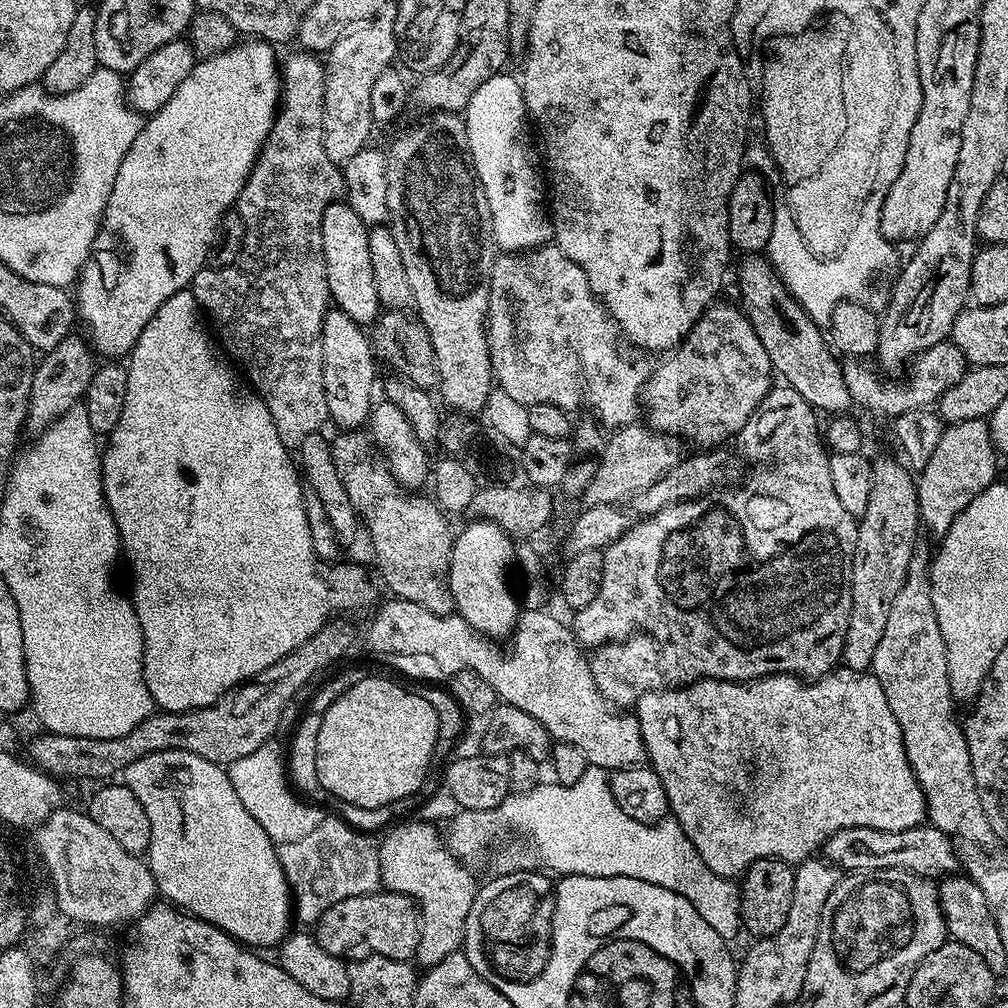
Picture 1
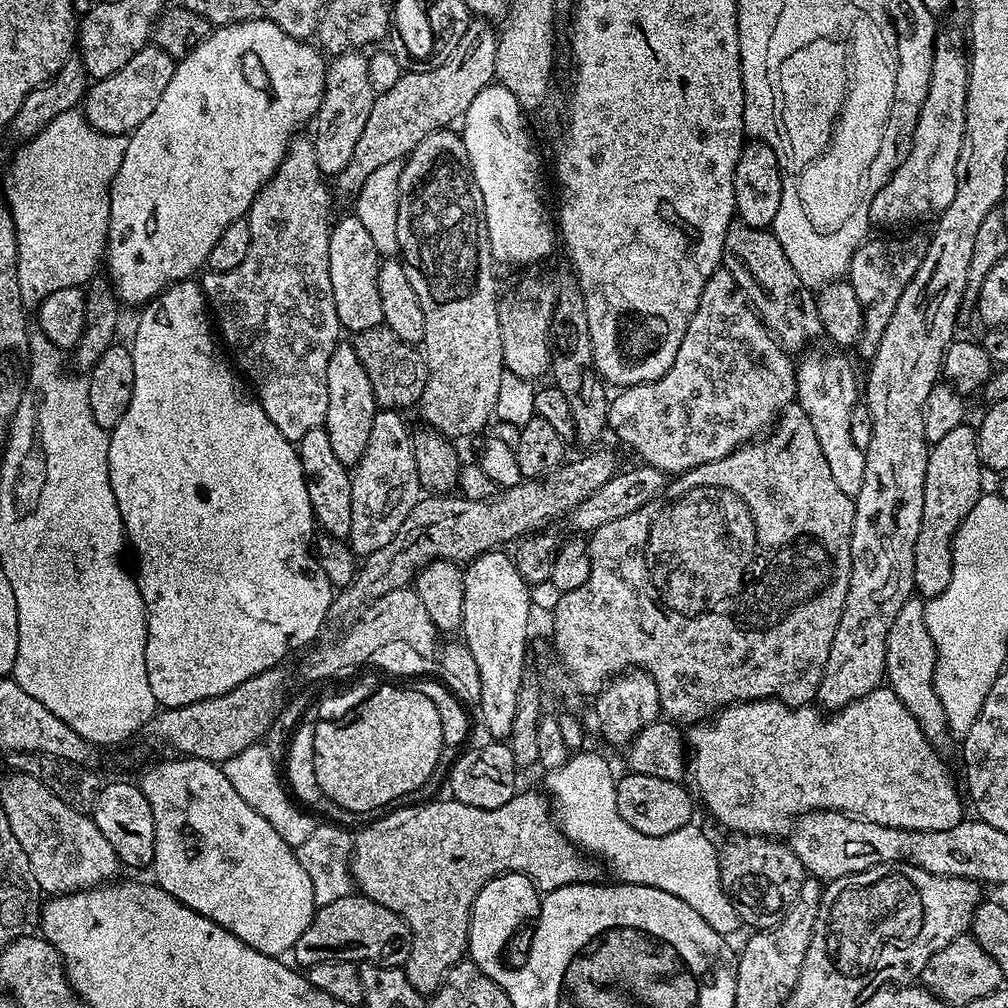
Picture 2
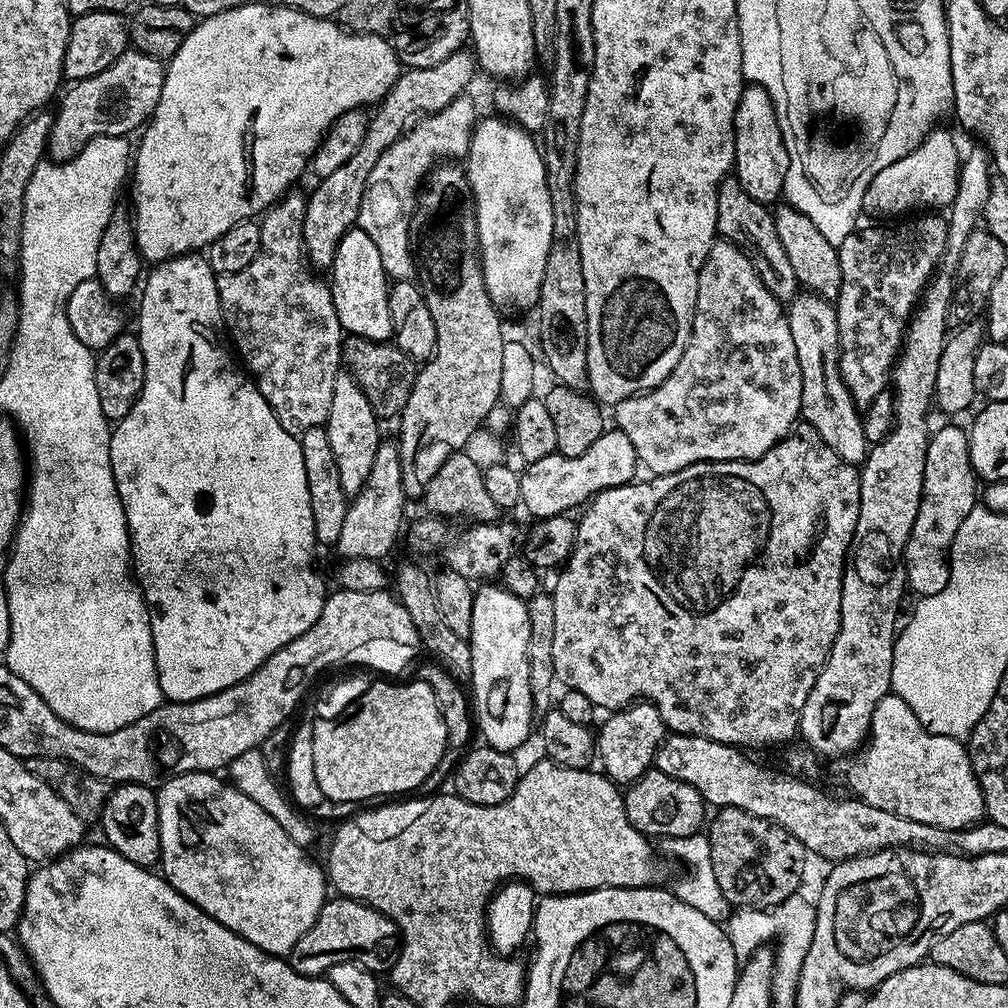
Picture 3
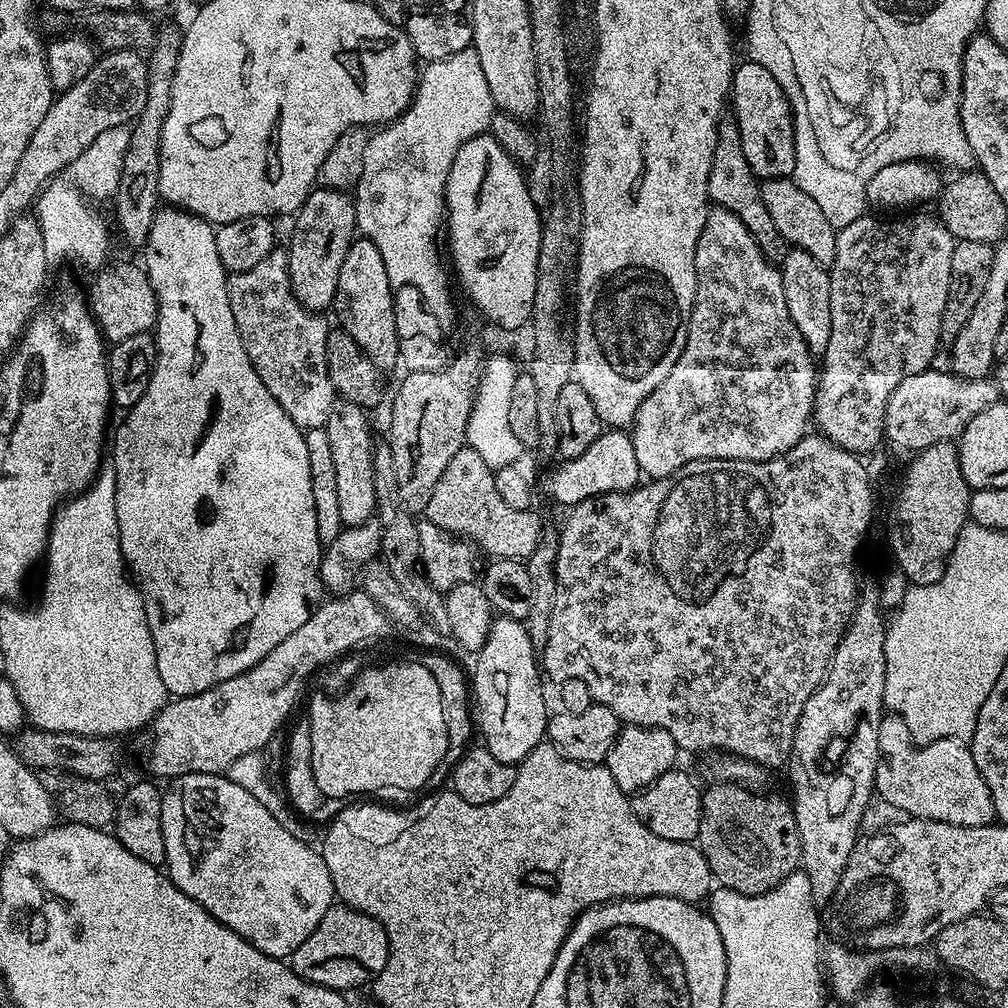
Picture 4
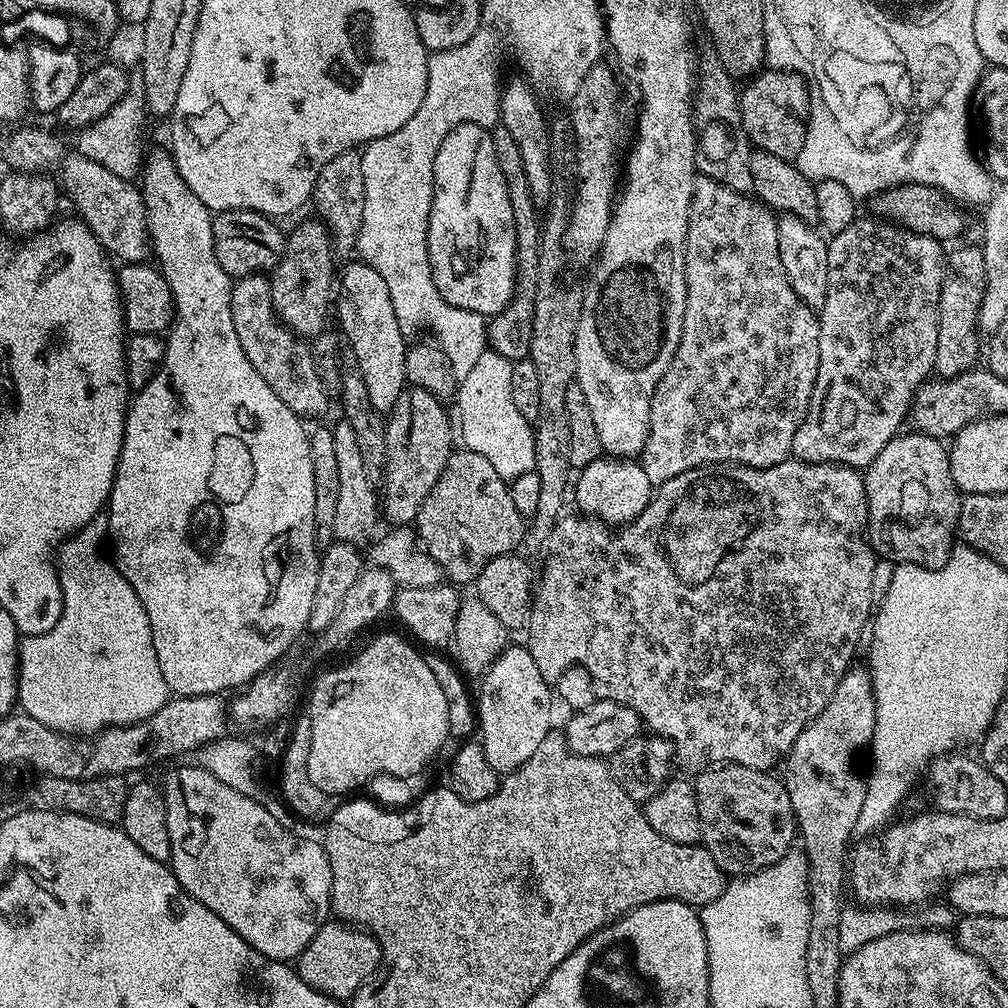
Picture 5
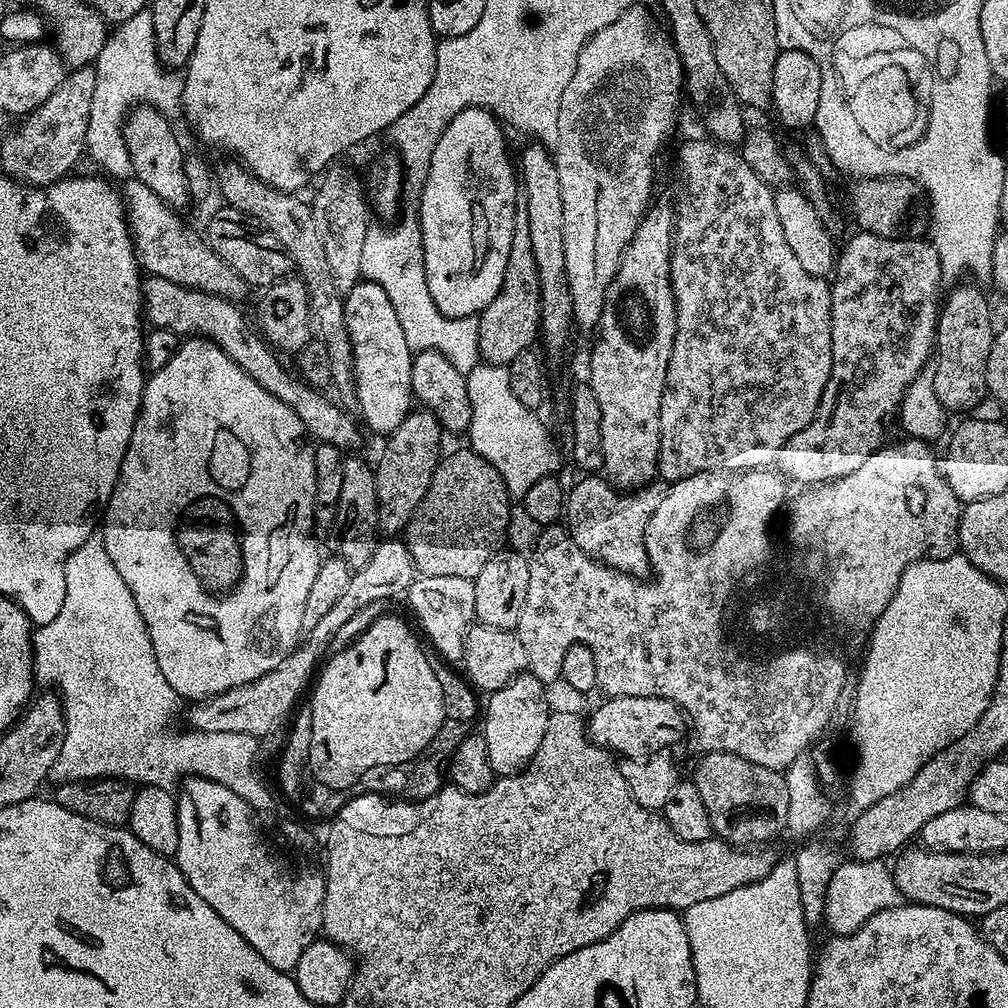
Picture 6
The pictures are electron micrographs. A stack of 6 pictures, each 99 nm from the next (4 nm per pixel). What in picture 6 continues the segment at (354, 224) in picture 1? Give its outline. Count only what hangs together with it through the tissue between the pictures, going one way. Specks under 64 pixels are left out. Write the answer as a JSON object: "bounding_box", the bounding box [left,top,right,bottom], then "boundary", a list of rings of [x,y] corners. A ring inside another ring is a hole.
{"bounding_box":[344,279,414,434],"boundary":[[[361,279],[360,283],[355,284],[344,296],[344,313],[346,314],[346,330],[350,334],[350,346],[352,347],[352,373],[360,407],[359,419],[367,431],[369,428],[372,432],[391,434],[394,430],[398,430],[398,426],[402,426],[402,422],[414,408],[412,394],[412,357],[414,353],[410,350],[410,346],[406,346],[406,334],[402,334],[398,314],[394,314],[394,306],[390,298],[386,298],[386,290],[382,290],[382,286]]]}

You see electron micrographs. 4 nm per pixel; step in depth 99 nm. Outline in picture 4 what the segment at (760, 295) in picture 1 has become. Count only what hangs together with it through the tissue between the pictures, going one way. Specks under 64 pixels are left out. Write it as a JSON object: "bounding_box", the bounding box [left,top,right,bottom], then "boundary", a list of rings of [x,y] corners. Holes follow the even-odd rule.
{"bounding_box":[709,119,782,262],"boundary":[[[723,119],[718,130],[719,140],[714,150],[714,162],[710,162],[709,201],[715,207],[725,208],[730,214],[734,214],[738,222],[742,222],[742,226],[746,226],[746,230],[758,242],[764,255],[773,262],[779,261],[782,256],[782,241],[778,230],[774,230],[774,221],[766,211],[766,202],[762,202],[761,181],[750,170],[746,154],[742,154],[742,138],[738,134],[735,119]]]}

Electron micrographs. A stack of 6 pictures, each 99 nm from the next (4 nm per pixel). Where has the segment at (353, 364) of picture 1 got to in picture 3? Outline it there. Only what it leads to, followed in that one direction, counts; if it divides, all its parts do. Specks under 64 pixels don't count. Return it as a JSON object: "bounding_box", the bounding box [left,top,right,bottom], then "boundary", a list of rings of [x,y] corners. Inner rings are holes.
{"bounding_box":[326,374,382,497],"boundary":[[[347,374],[332,380],[332,397],[328,400],[328,421],[326,427],[330,438],[330,450],[334,450],[334,463],[338,466],[338,482],[348,497],[357,496],[374,466],[374,454],[382,443],[380,424],[366,394],[358,386],[354,377]]]}

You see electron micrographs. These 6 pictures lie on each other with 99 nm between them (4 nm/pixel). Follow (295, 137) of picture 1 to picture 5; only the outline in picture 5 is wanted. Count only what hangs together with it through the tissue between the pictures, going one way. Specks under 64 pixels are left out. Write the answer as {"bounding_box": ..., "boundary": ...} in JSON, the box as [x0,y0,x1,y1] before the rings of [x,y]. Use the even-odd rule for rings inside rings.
{"bounding_box":[230,274,325,418],"boundary":[[[264,274],[239,277],[232,286],[230,314],[234,318],[234,334],[238,334],[238,342],[242,342],[242,350],[246,350],[246,358],[250,358],[254,370],[258,370],[262,378],[266,378],[266,386],[270,386],[270,390],[274,390],[274,394],[278,394],[278,398],[282,398],[282,402],[290,406],[290,410],[294,410],[301,418],[307,417],[308,396],[323,397],[325,395],[322,378],[318,378],[318,370],[314,366],[309,341],[291,332],[276,317],[276,311],[272,305],[271,279]]]}

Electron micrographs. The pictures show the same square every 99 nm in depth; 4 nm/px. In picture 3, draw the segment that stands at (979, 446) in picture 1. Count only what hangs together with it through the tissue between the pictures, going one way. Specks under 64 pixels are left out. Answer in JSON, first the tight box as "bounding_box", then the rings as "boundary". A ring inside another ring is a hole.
{"bounding_box":[904,424,978,597],"boundary":[[[948,424],[931,433],[928,441],[928,457],[924,471],[922,498],[918,506],[918,516],[914,518],[914,526],[908,535],[904,551],[904,569],[908,575],[907,587],[916,591],[917,597],[938,594],[946,590],[946,582],[950,578],[948,561],[954,542],[954,534],[958,534],[958,526],[962,526],[966,514],[978,507],[978,477],[970,462],[970,442],[967,431],[962,427],[955,428]]]}

